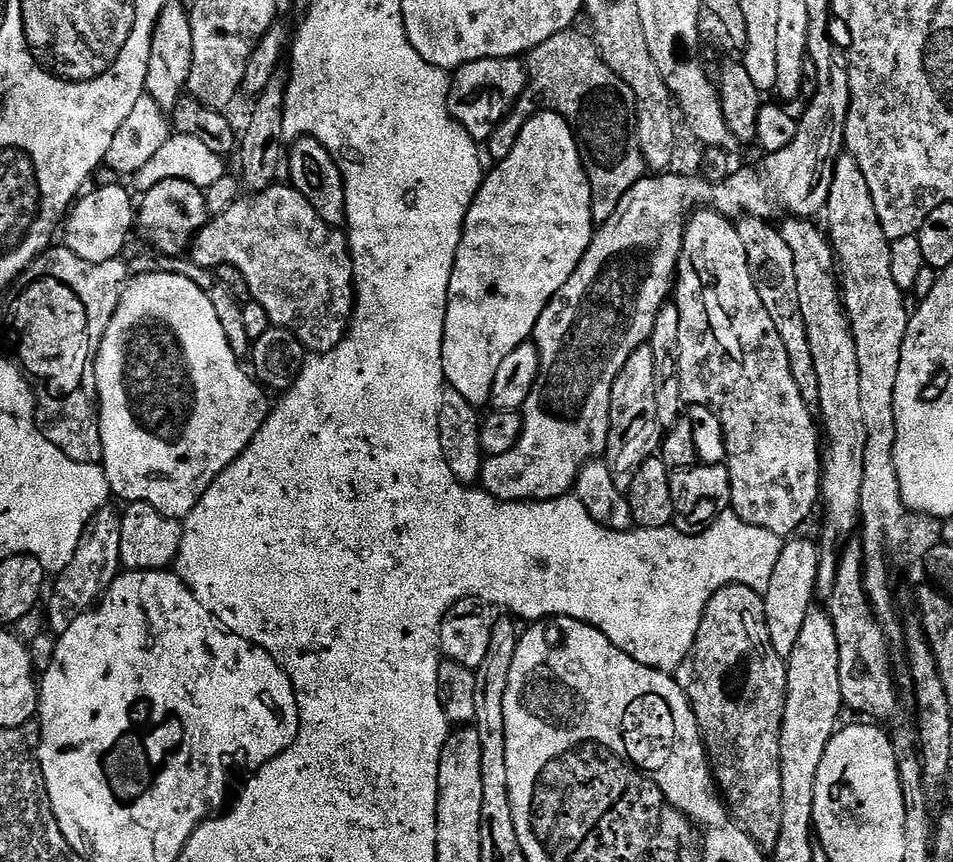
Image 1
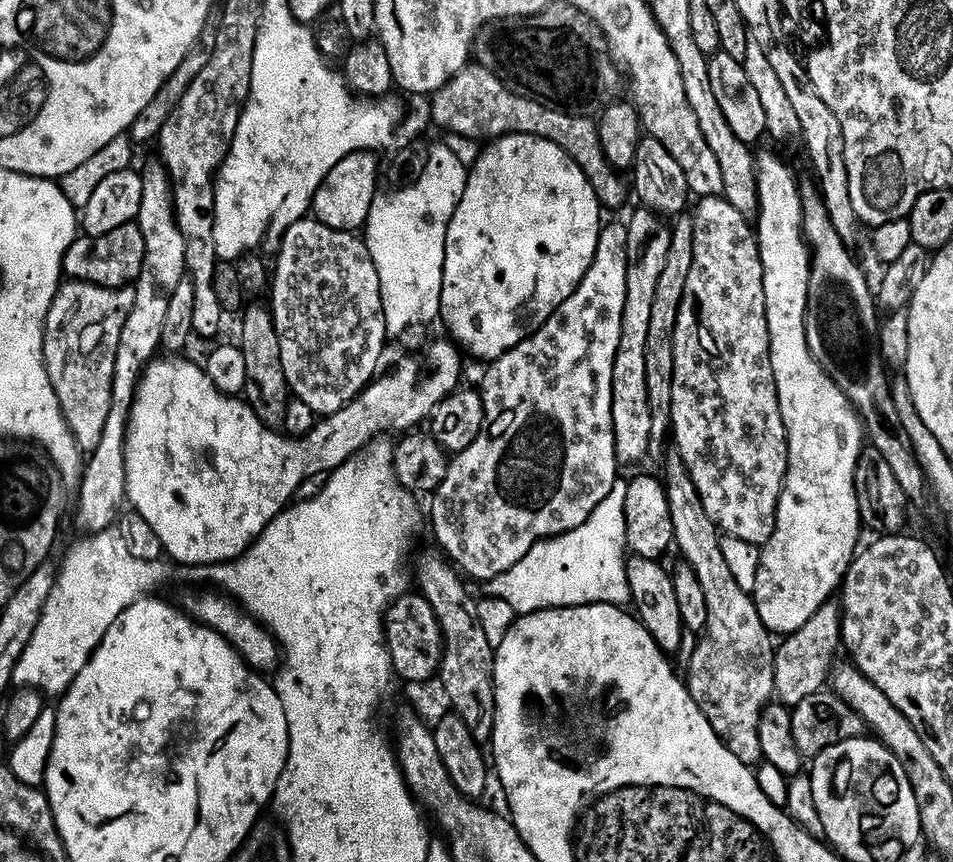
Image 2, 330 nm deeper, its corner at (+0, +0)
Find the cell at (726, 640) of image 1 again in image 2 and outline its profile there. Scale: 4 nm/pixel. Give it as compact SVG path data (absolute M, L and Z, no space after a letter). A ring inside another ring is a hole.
M672 458L668 464L668 501L670 502L670 518L674 522L674 544L683 559L694 570L698 582L702 582L702 591L706 594L706 610L708 621L704 627L696 649L692 652L692 661L688 664L686 683L688 693L694 702L706 714L710 726L724 744L738 758L738 762L749 766L756 766L764 760L762 745L759 742L759 719L762 718L765 705L773 703L776 694L776 683L772 681L774 666L776 665L776 648L773 633L762 622L756 609L755 599L744 593L745 585L737 580L736 573L726 562L726 554L722 543L722 533L714 522L710 522L710 514L702 506L702 498L686 470L686 466L679 458Z

